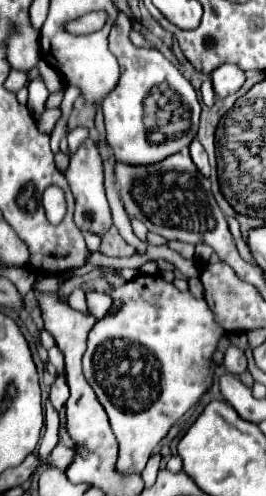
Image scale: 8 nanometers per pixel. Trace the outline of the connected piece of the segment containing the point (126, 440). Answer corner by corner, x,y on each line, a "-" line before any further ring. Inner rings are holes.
137,275
135,279
123,283
121,287
113,289
111,291
111,297
113,299
121,299
123,301
123,307
115,313
115,315
107,315
105,319
101,319
91,331
89,331
89,337
87,337
87,351
83,355
83,375
87,379
87,383
93,387
97,399
101,401
101,405
105,407
107,415
109,415
109,421
111,421
111,427
113,427
113,433
119,441
119,461
117,461
117,467
119,471
123,473
141,473
147,459
151,457
151,451
153,447
169,433
169,429
173,427
175,421
179,421
209,389
211,385
207,383
209,381
209,373
213,373
215,377
215,363
213,363
213,353
217,349
217,343
219,339
227,333
217,321
215,321
215,315
213,311
209,309
209,305
205,303
205,299
197,299
191,295
191,291
179,291
173,283
167,283
161,275

